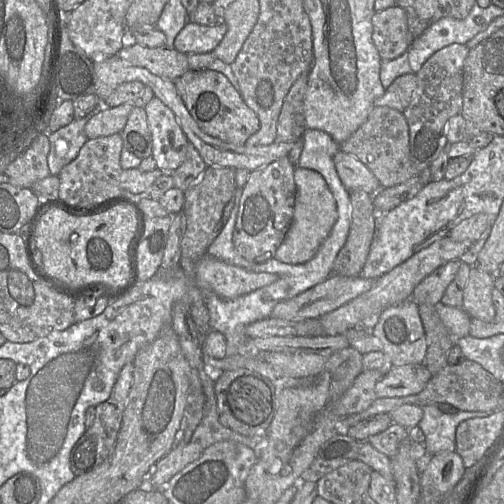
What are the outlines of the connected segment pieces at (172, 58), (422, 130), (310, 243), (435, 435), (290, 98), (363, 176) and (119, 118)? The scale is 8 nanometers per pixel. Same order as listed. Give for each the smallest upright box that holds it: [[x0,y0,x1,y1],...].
[[117,43,190,81],[403,44,469,173],[275,167,338,264],[417,404,494,456],[276,69,310,143],[334,150,382,195],[84,103,133,139]]

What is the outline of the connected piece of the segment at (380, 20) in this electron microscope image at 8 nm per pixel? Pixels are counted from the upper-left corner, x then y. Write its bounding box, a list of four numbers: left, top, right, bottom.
[372,5,414,59]

